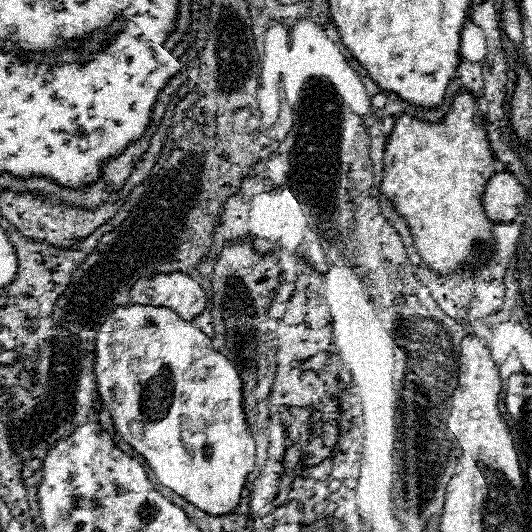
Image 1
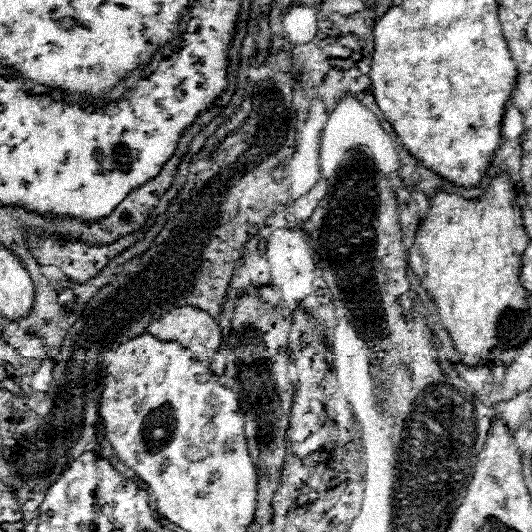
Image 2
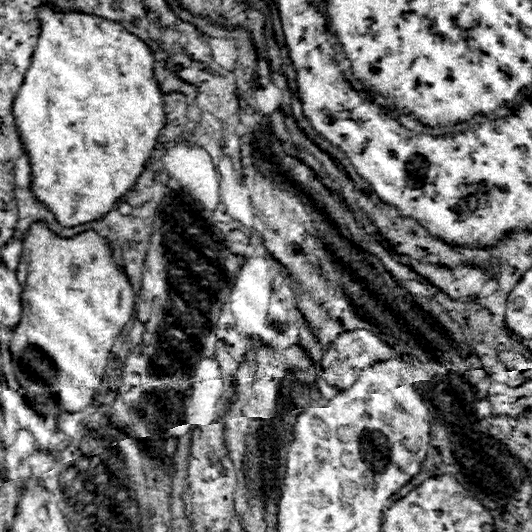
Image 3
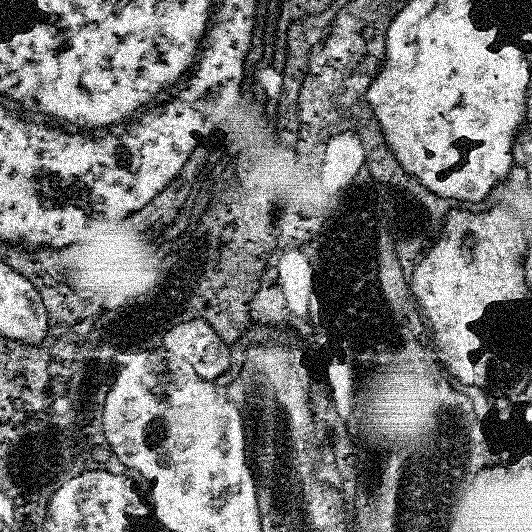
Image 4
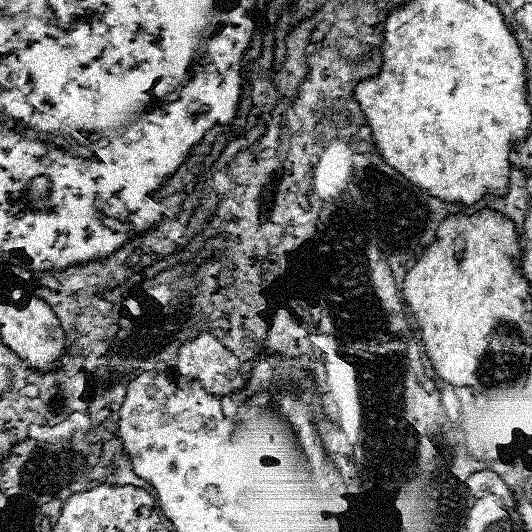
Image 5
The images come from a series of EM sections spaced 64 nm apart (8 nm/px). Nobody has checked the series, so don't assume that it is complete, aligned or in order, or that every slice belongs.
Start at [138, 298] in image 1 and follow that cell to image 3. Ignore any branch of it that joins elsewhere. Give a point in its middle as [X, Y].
[356, 350]

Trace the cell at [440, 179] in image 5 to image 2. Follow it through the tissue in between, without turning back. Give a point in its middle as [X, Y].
[441, 71]

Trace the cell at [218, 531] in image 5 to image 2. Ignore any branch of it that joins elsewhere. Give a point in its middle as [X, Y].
[169, 420]

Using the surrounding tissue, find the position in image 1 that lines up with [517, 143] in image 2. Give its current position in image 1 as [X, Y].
[480, 74]

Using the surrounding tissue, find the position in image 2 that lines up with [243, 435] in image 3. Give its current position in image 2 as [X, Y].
[287, 410]

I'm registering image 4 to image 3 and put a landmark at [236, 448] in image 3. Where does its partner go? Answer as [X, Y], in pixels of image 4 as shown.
[295, 422]

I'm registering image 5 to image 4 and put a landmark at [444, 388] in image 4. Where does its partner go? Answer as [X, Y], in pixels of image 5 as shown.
[435, 380]

